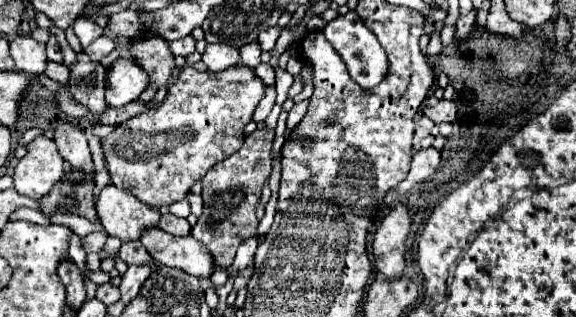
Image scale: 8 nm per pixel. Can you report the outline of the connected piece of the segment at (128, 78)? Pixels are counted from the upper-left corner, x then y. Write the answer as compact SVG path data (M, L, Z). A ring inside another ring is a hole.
M116 59L108 71L106 103L110 107L122 107L136 101L148 87L148 75L132 59Z

